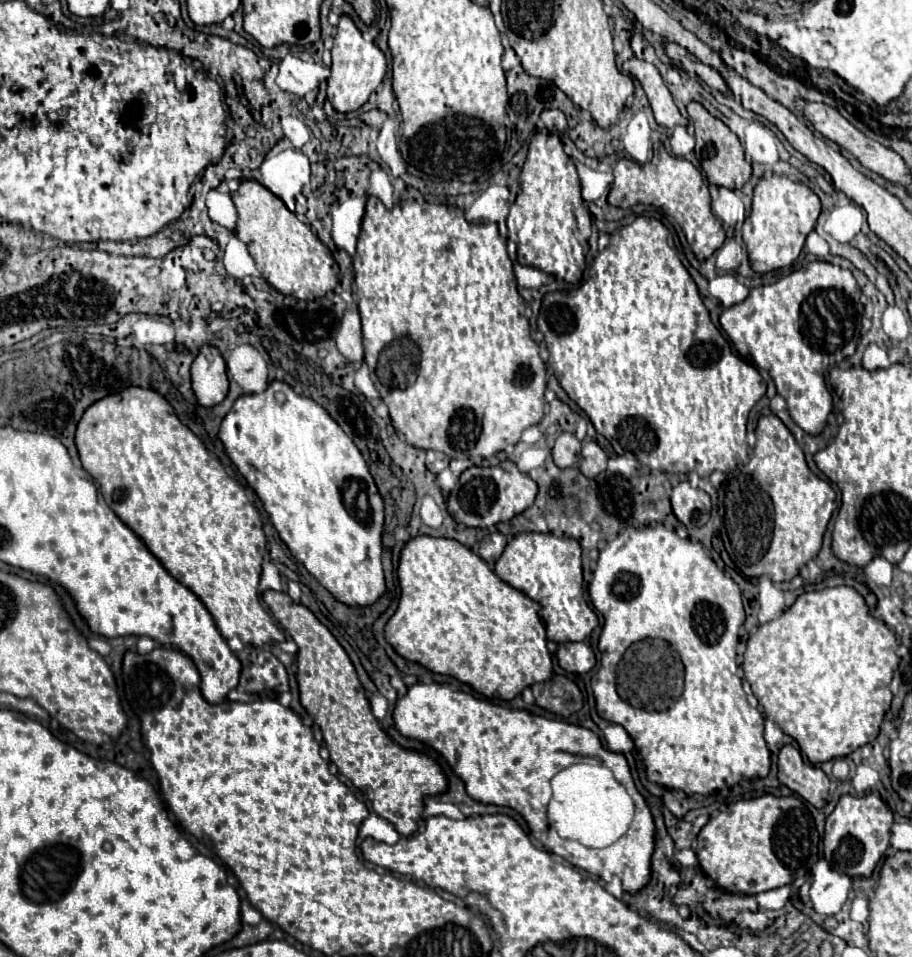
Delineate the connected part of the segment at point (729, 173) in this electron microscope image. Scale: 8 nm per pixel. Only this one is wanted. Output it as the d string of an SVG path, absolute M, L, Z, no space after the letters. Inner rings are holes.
M692 101L686 105L688 115L696 127L696 159L700 161L708 183L728 189L740 189L752 175L752 167L744 157L744 149L738 137L714 115L710 115L700 103Z

